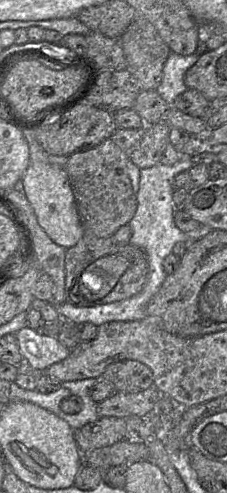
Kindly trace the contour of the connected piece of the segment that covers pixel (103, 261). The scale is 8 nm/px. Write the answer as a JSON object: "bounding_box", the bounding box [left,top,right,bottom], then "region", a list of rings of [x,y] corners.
{"bounding_box":[65,234,149,307],"region":[[[84,234],[65,252],[65,301],[90,307],[130,298],[139,293],[149,276],[146,252],[133,244],[116,244],[111,237]]]}

